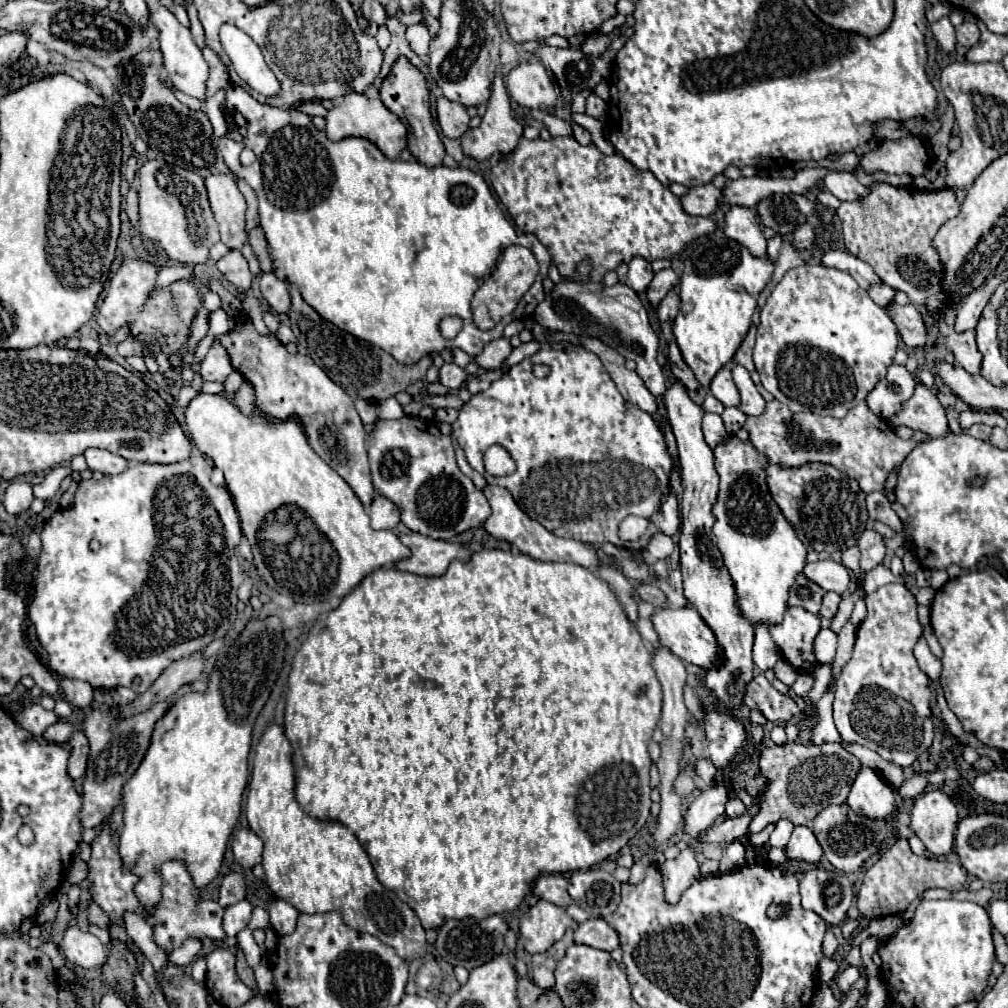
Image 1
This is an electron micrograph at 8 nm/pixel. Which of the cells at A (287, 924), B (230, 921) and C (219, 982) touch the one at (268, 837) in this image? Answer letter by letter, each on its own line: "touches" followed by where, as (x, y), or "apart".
A: touches (289, 903)
B: apart
C: apart

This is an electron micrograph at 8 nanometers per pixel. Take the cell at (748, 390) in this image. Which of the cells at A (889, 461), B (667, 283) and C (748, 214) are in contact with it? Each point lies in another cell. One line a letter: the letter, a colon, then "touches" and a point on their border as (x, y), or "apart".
A: touches (760, 413)
B: apart
C: apart

